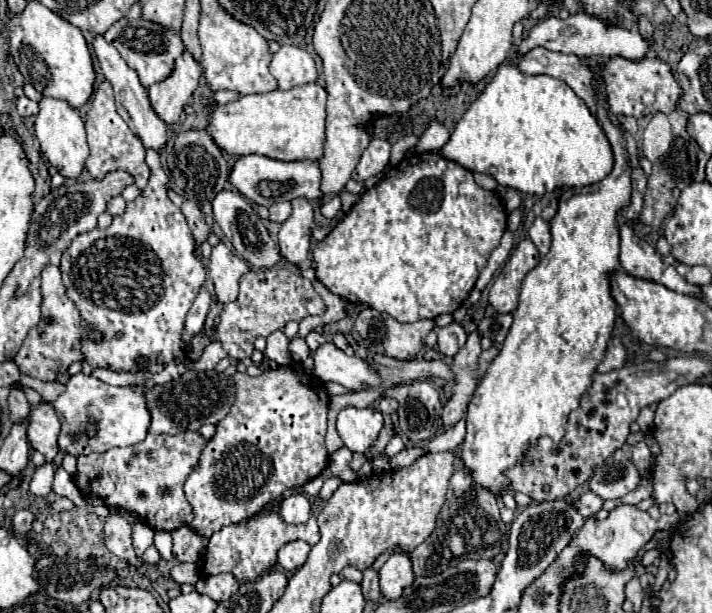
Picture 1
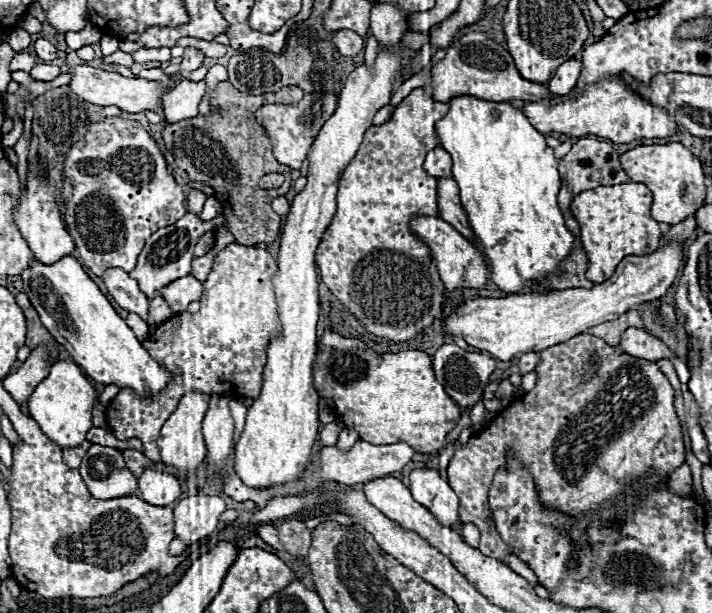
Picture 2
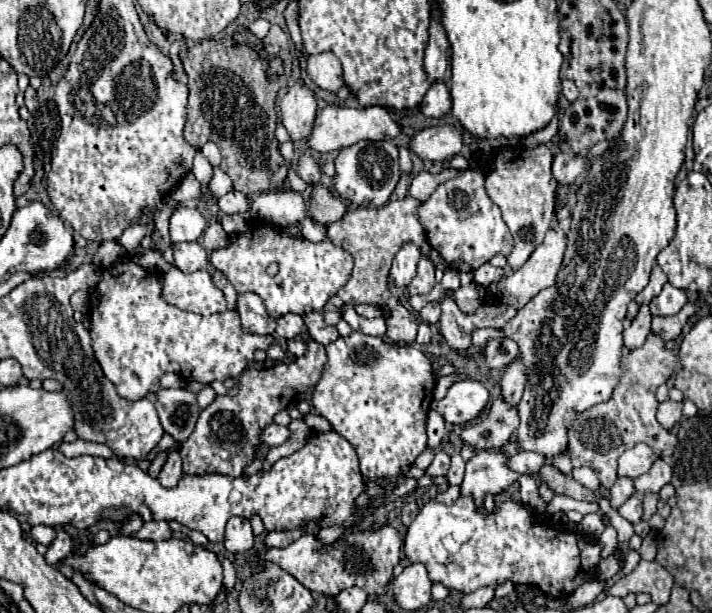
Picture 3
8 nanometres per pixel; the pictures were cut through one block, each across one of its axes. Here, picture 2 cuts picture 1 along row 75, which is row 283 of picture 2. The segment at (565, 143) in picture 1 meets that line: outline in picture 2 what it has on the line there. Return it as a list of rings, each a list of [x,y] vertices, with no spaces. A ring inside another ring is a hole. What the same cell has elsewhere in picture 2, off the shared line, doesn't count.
[[[474,96],[452,98],[448,114],[436,122],[440,146],[452,156],[452,178],[460,188],[460,200],[468,214],[470,226],[488,260],[492,282],[506,294],[518,294],[528,282],[542,282],[556,272],[556,266],[570,254],[574,236],[566,228],[556,196],[560,190],[558,160],[528,118],[508,102],[488,102]]]

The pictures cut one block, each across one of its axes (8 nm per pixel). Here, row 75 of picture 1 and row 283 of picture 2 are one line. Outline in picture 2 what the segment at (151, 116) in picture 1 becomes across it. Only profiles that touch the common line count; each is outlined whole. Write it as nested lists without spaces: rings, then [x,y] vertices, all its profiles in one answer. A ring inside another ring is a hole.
[[[110,268],[102,276],[110,296],[118,302],[120,308],[138,314],[142,320],[148,322],[148,298],[142,294],[138,284],[122,270],[122,268]]]

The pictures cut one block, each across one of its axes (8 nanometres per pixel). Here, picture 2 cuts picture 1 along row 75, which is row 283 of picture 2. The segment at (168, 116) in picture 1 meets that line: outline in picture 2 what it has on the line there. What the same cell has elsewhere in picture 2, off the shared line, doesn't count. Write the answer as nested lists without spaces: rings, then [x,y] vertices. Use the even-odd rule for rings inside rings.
[[[184,276],[178,278],[174,282],[170,282],[170,286],[164,286],[160,290],[160,294],[166,298],[166,302],[170,302],[170,308],[180,314],[188,308],[190,302],[200,300],[202,298],[202,282],[198,282],[194,276]]]

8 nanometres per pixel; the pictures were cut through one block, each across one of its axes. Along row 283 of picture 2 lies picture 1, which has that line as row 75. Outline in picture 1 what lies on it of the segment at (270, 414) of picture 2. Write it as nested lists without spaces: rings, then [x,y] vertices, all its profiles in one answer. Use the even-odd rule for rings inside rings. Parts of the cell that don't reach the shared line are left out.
[[[282,46],[272,58],[270,72],[278,80],[280,90],[310,84],[318,78],[312,56],[298,46]]]

